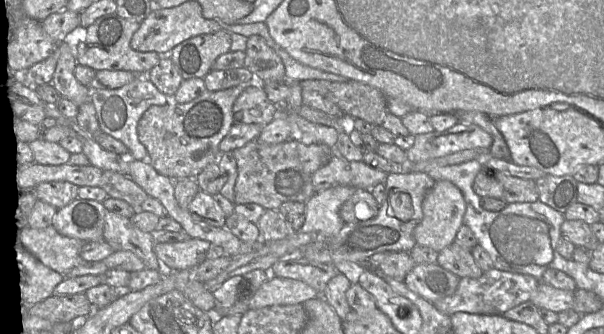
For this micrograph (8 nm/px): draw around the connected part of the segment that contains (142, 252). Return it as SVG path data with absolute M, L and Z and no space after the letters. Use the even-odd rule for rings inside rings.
M105 212L103 240L114 251L131 251L145 264L147 269L159 271L162 275L168 273L154 252L154 240L151 233L146 233L135 227L130 218L114 212Z

